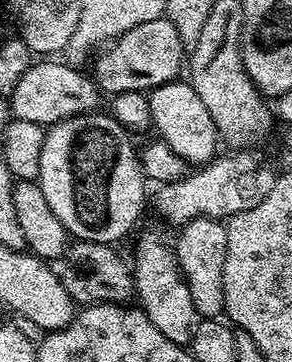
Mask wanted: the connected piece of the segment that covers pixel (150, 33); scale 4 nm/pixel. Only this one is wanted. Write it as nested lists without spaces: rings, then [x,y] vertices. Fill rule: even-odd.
[[[167,16],[150,19],[150,23],[138,23],[138,27],[130,27],[130,31],[117,37],[101,53],[104,54],[96,61],[94,80],[108,95],[122,91],[147,94],[177,80],[181,76],[180,68],[183,65],[185,68],[186,65],[186,46],[182,43],[178,31],[174,31],[174,25],[168,21]]]

